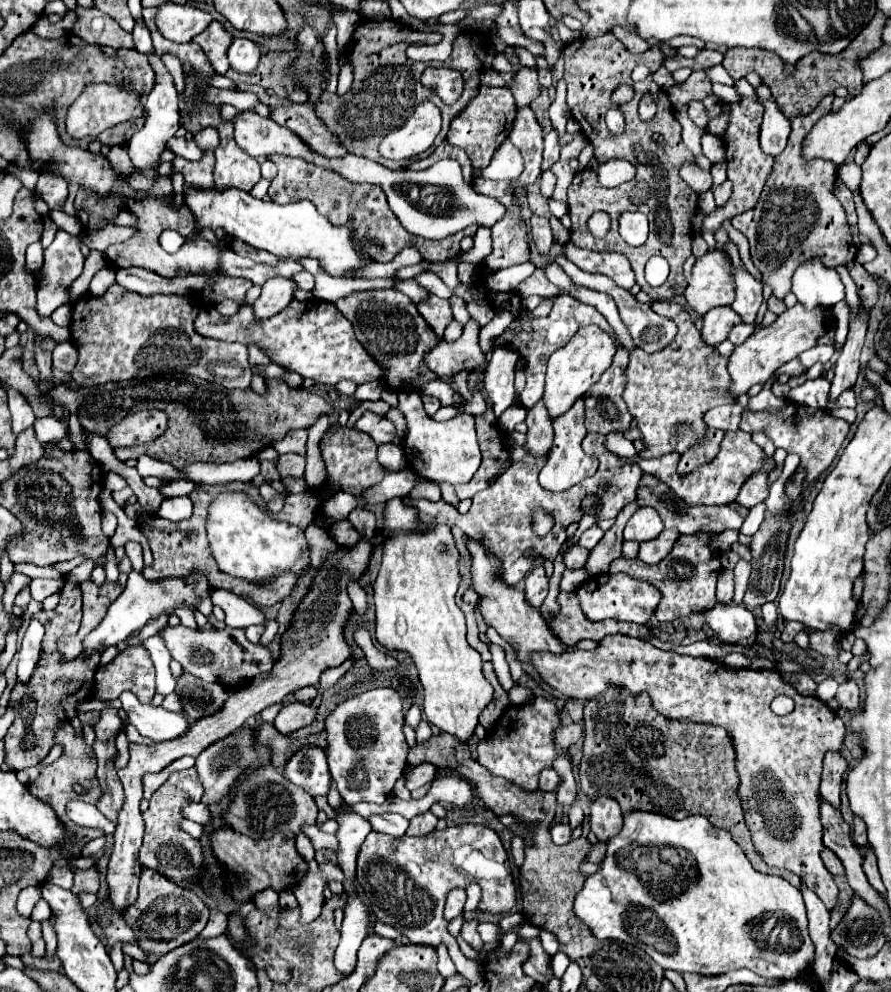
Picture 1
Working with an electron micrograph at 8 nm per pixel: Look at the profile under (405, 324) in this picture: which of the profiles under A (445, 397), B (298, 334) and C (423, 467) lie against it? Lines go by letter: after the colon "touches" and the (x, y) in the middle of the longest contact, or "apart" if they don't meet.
A: touches (426, 381)
B: touches (360, 341)
C: touches (408, 391)

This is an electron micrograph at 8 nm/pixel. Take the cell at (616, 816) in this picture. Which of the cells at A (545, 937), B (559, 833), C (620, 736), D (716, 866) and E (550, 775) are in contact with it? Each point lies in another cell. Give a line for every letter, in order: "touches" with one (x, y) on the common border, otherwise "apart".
A: apart
B: apart
C: touches (611, 799)
D: touches (620, 829)
E: apart

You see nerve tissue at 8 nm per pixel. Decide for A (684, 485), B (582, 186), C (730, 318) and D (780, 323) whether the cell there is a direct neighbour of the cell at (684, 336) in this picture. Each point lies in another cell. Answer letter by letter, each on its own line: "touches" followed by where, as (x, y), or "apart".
A: touches (659, 456)
B: touches (661, 300)
C: touches (703, 341)
D: touches (729, 379)

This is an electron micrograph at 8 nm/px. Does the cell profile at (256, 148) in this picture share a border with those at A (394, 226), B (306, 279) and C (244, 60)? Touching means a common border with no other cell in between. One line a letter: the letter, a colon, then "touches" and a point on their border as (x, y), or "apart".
A: touches (290, 156)
B: apart
C: apart

